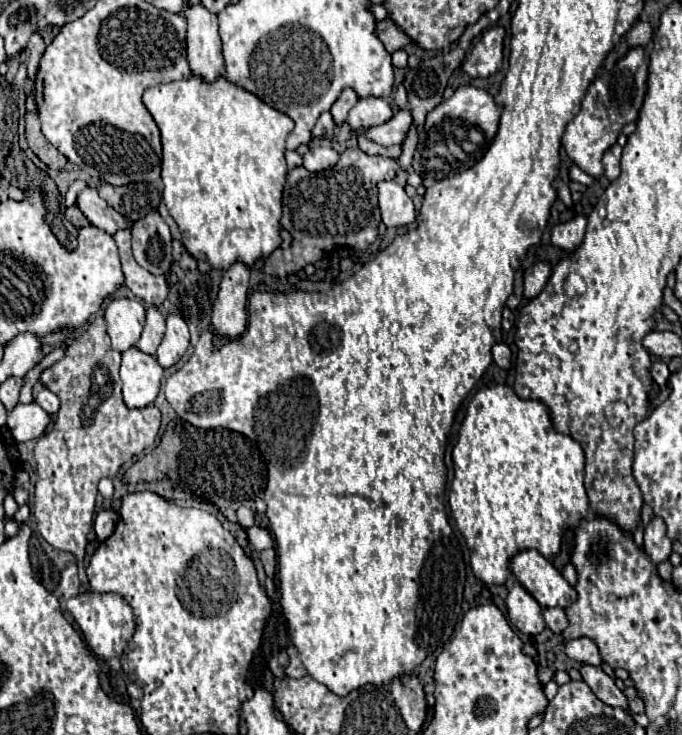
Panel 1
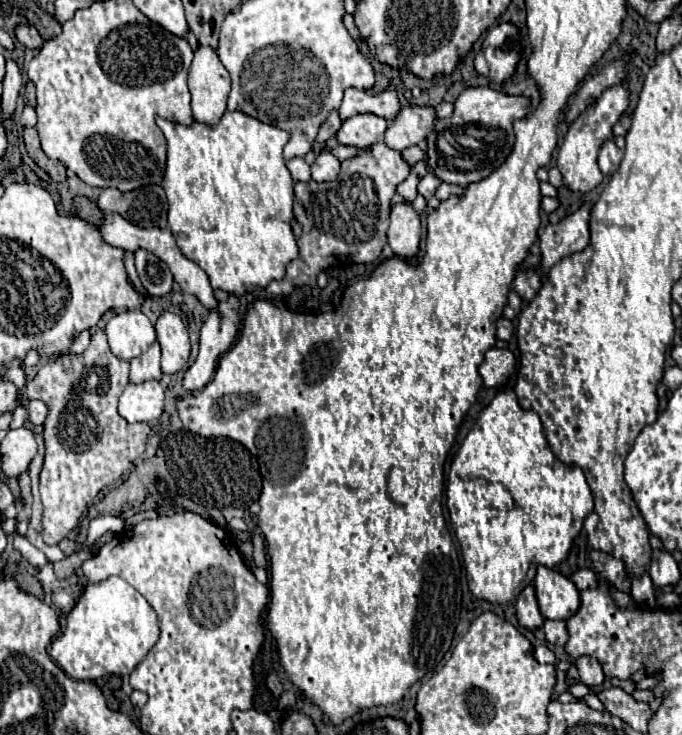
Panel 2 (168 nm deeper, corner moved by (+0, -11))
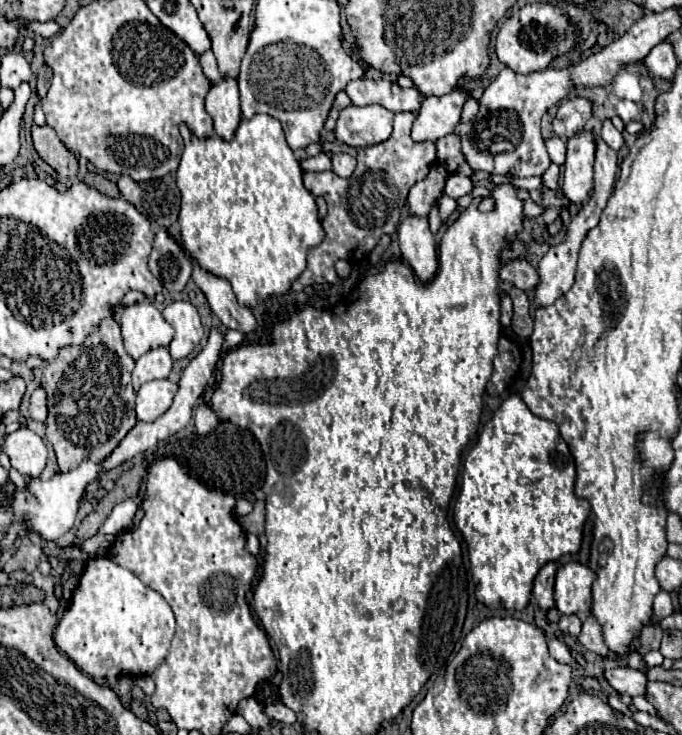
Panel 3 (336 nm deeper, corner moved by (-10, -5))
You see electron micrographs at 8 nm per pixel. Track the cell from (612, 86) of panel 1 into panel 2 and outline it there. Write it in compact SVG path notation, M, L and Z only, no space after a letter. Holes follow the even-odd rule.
M621 82L617 86L607 88L591 106L587 106L585 112L581 112L569 126L565 140L559 148L557 156L557 168L563 174L565 186L577 192L591 192L603 182L603 174L597 166L597 154L603 146L603 142L613 140L613 126L619 122L621 114L629 108L629 84Z

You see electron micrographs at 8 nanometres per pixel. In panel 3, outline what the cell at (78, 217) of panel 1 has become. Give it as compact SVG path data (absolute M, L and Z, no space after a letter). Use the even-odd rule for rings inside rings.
M88 173L85 176L85 182L87 182L89 186L95 186L101 194L107 194L107 196L119 196L117 184L111 182L109 178L105 178L103 174Z

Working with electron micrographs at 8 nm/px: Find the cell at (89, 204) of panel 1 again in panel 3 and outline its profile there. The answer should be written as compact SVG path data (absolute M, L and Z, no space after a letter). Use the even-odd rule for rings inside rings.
M193 262L193 266L195 266L193 280L207 296L207 302L209 302L213 314L223 322L223 326L239 330L247 336L253 334L257 330L257 320L249 308L239 306L239 302L231 290L231 284L223 278L215 278L213 274L203 272L197 262Z

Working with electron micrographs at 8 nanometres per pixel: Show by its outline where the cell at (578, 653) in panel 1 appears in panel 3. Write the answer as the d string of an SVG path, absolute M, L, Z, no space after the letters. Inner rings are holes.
M627 664L613 666L611 670L605 672L605 678L619 694L627 694L627 696L643 696L649 682L645 672L635 670Z

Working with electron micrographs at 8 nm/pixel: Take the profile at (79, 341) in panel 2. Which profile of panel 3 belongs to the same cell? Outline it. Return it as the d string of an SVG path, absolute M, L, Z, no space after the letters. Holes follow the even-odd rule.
M129 291L122 298L121 302L119 302L119 304L113 308L112 312L116 313L120 308L132 305L143 299L145 299L145 296L142 293L138 291Z

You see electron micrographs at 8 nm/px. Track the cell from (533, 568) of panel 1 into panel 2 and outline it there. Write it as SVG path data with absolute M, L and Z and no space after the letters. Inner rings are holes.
M537 566L533 578L539 610L547 620L567 620L579 608L579 592L575 584L545 566Z

